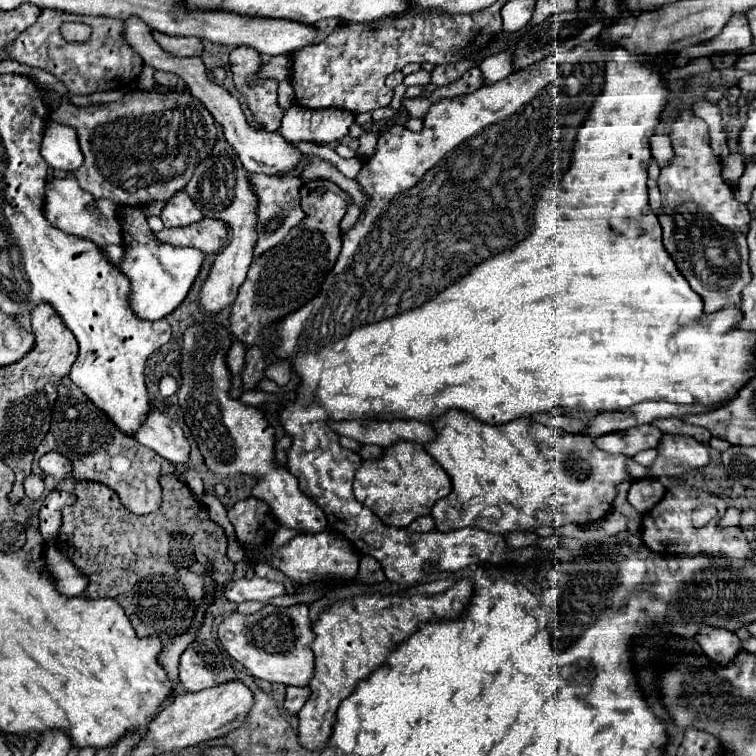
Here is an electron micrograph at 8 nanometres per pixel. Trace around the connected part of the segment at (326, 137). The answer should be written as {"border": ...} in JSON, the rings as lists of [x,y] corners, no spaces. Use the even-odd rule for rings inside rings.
{"border":[[[292,105],[282,119],[280,135],[288,143],[312,141],[312,143],[332,143],[348,135],[350,125],[356,121],[352,111],[344,109],[306,109]]]}

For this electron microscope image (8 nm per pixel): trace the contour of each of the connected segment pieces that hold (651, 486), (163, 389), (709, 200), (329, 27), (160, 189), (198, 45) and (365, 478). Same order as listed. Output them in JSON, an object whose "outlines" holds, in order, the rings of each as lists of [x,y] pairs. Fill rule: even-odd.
{"outlines":[[[[640,479],[632,483],[628,491],[628,503],[640,513],[644,513],[650,511],[663,496],[664,486],[658,479]]],[[[166,375],[166,377],[162,377],[162,379],[160,379],[160,393],[162,393],[164,397],[174,395],[176,391],[178,391],[178,381],[176,381],[174,377]]],[[[680,111],[680,117],[676,117],[676,125],[670,125],[668,137],[674,147],[674,157],[668,167],[660,169],[658,177],[658,187],[662,193],[662,215],[658,215],[658,219],[664,231],[664,247],[674,259],[678,271],[690,283],[690,287],[704,299],[704,309],[708,313],[714,313],[728,303],[740,303],[740,293],[752,279],[746,259],[750,213],[746,205],[736,201],[734,189],[722,179],[720,157],[712,153],[708,125],[700,117],[696,117],[692,111]]],[[[324,19],[324,21],[320,21],[320,23],[316,23],[316,37],[314,37],[314,45],[316,43],[320,43],[328,33],[332,33],[336,27],[340,25],[340,21],[338,19]]],[[[128,91],[114,103],[94,103],[86,107],[74,107],[68,99],[50,115],[56,123],[70,125],[78,133],[78,143],[84,153],[84,163],[74,171],[80,187],[92,193],[96,199],[110,199],[116,205],[142,207],[150,201],[168,201],[172,195],[184,189],[192,177],[196,163],[200,163],[216,143],[216,121],[210,111],[190,91]]],[[[152,31],[152,37],[156,37],[156,43],[176,55],[176,57],[200,57],[204,47],[202,47],[202,41],[198,37],[170,37],[170,35],[164,35],[164,33],[158,33],[158,31]]],[[[396,443],[396,447],[386,447],[382,457],[362,461],[354,477],[354,497],[392,527],[408,527],[416,517],[430,515],[432,505],[450,491],[450,477],[418,443]]]]}

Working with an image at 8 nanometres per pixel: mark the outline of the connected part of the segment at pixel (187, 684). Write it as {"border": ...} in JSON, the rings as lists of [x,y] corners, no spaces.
{"border":[[[196,639],[180,657],[180,683],[184,691],[202,691],[234,679],[230,659],[212,639]]]}

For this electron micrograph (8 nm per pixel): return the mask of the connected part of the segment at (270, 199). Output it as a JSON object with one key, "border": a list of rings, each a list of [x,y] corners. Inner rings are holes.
{"border":[[[250,175],[252,189],[258,197],[258,243],[254,249],[254,257],[272,249],[280,243],[296,223],[304,219],[304,211],[300,207],[300,177],[276,177],[276,175]]]}

